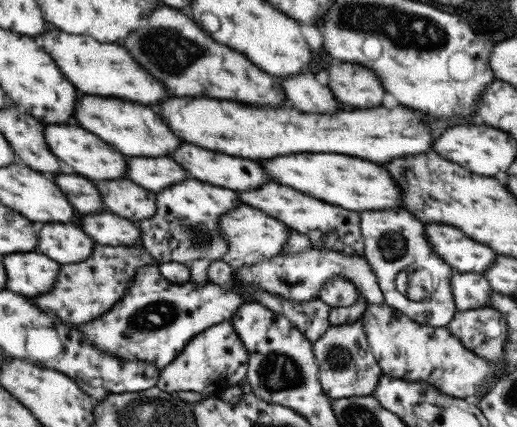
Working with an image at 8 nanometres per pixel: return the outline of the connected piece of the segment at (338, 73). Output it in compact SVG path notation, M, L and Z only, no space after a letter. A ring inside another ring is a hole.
M346 62L327 67L327 87L339 103L365 109L377 107L385 94L369 69Z

